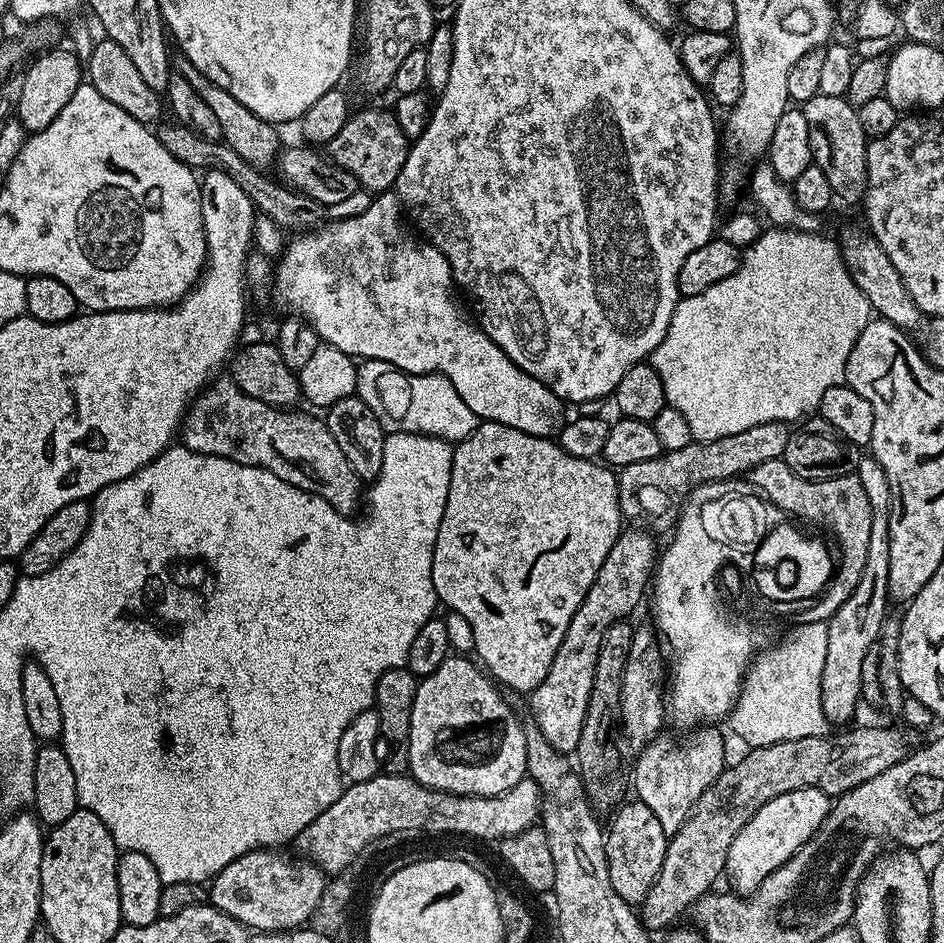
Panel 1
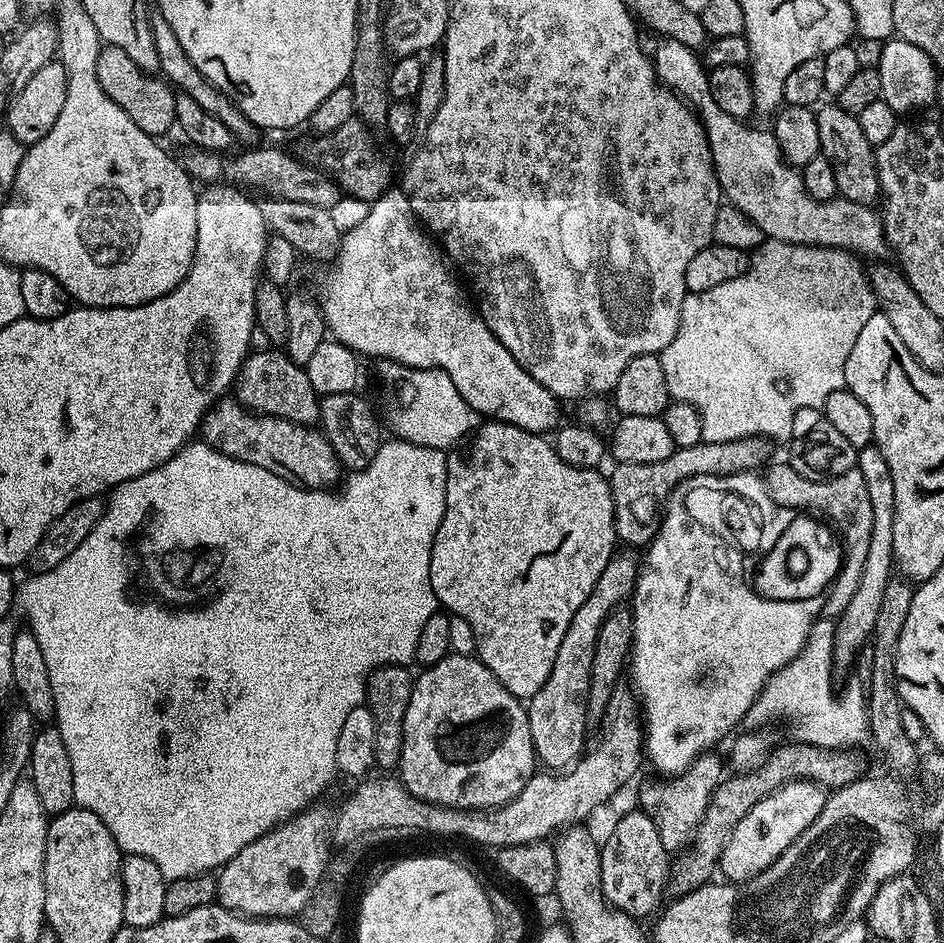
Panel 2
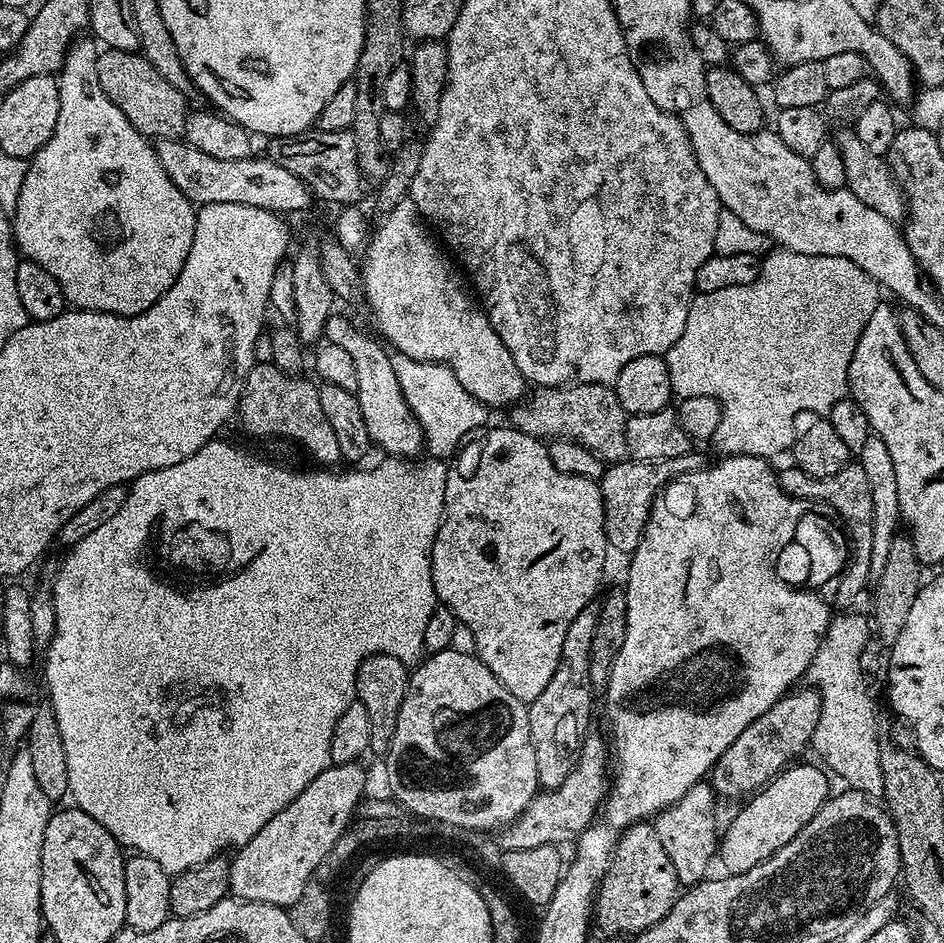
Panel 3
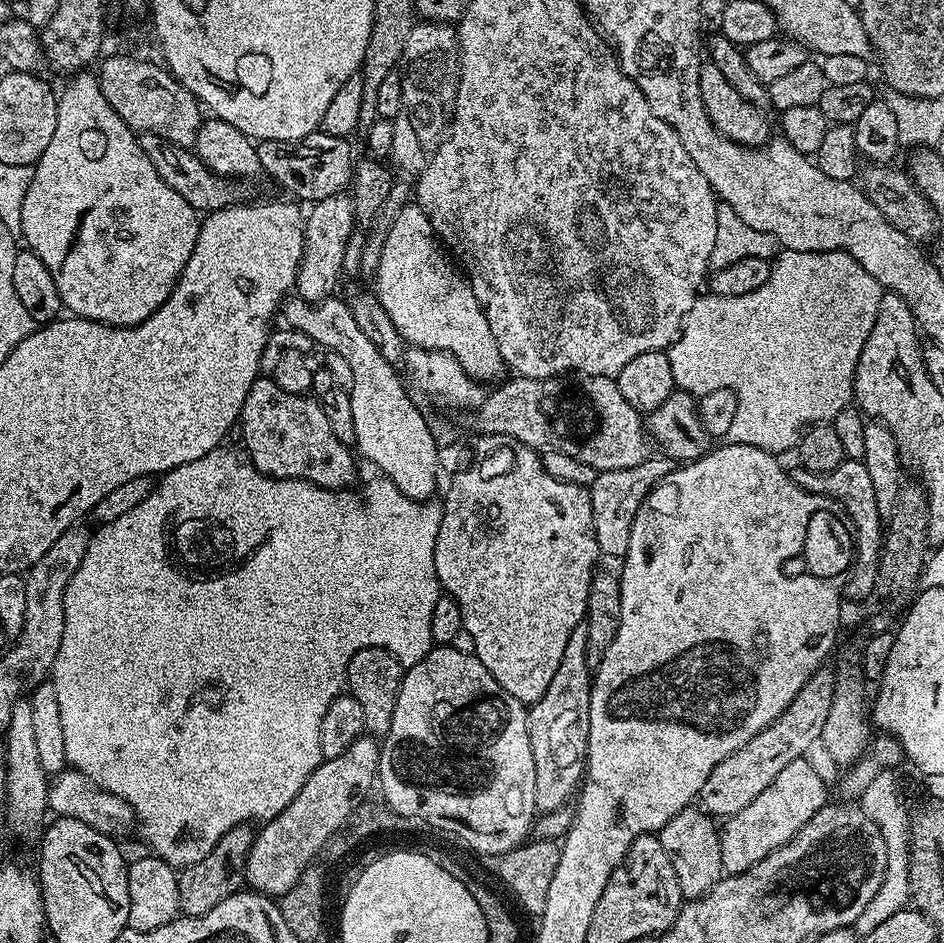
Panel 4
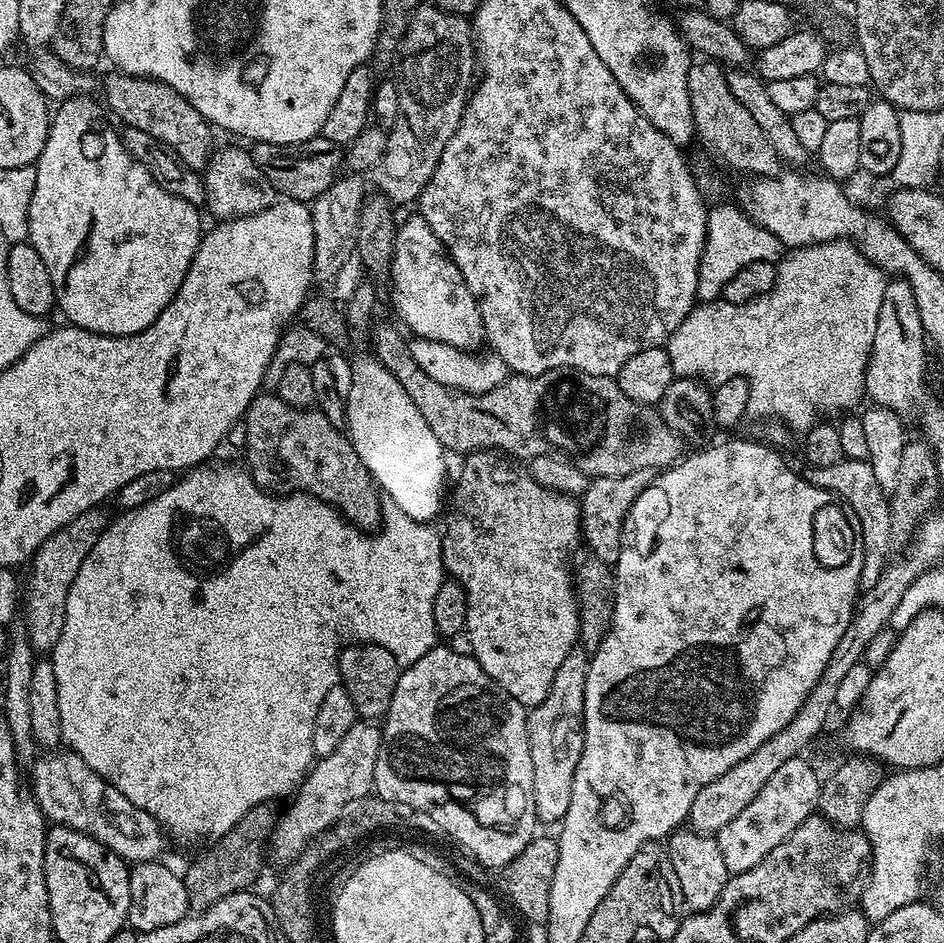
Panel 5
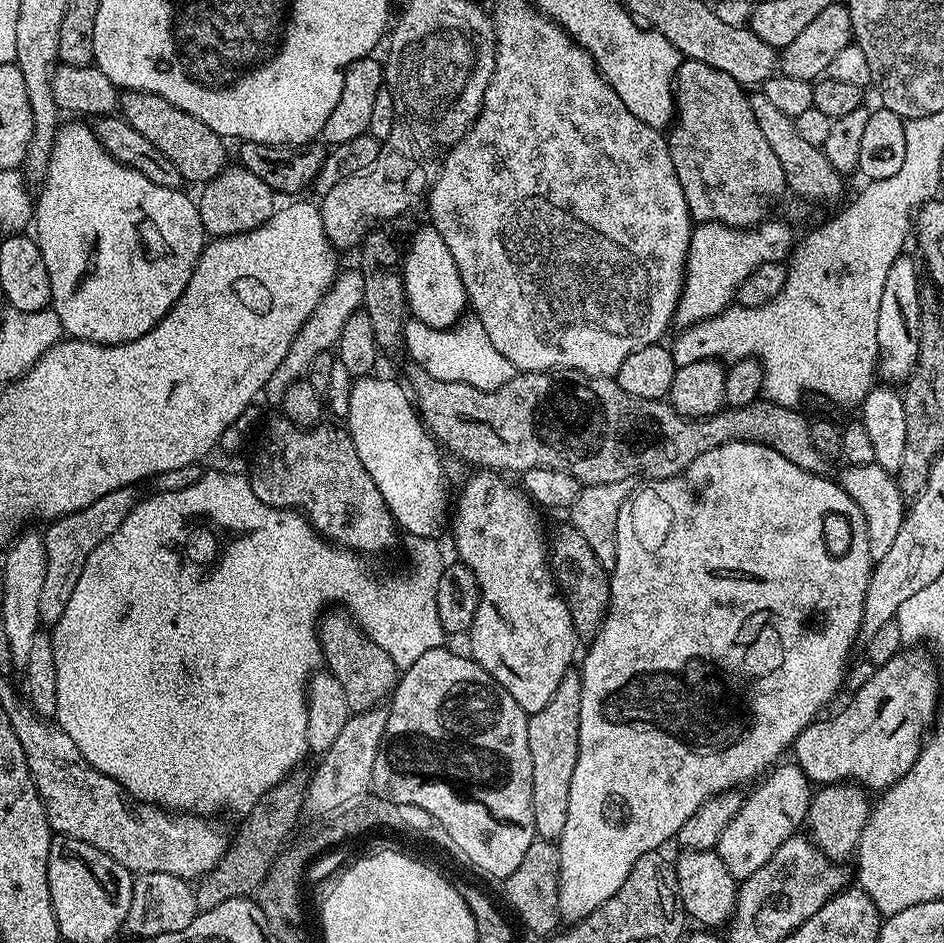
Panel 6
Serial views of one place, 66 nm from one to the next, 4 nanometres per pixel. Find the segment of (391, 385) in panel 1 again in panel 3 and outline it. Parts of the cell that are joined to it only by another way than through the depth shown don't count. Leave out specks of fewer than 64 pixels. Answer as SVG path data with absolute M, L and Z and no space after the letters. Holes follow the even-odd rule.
M404 358L395 363L395 372L405 402L423 430L427 455L433 459L447 459L467 434L490 415L487 407L473 399L446 364Z

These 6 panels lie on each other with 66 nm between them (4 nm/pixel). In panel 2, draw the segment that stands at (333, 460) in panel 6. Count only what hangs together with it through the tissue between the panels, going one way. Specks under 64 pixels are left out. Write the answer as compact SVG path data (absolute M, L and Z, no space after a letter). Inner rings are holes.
M280 350L249 351L236 375L234 396L249 412L261 416L277 416L305 426L315 425L320 418L321 397L310 386L310 378L301 365Z

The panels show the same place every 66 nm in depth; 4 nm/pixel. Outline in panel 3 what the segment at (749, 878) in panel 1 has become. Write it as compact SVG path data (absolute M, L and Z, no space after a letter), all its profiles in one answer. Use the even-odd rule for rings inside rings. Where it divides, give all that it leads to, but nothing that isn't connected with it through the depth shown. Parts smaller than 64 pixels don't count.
M793 763L785 768L779 776L769 780L759 792L747 801L749 804L729 822L728 829L725 832L723 829L718 840L718 860L719 863L720 860L724 863L723 871L725 873L745 872L758 866L766 858L773 856L779 848L786 846L786 842L790 842L790 838L794 838L798 834L798 830L802 830L802 826L806 826L806 822L810 822L810 818L814 818L814 814L818 814L818 810L828 801L830 795L829 773L823 767L820 769L815 768L812 764L800 763Z

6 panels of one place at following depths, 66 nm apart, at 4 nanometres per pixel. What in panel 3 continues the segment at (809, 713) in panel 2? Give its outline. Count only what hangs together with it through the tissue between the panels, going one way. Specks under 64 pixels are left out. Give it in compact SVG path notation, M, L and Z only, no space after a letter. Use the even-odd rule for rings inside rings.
M848 610L843 614L833 615L828 623L828 632L820 644L820 652L814 654L806 673L806 680L811 687L820 693L820 717L818 726L812 735L811 751L816 751L826 765L829 773L848 772L852 768L852 756L860 755L860 768L864 772L879 769L880 766L880 742L882 733L876 729L876 704L868 693L869 681L862 674L860 659L862 650L866 650L868 641L873 639L874 628L869 617L857 610Z

